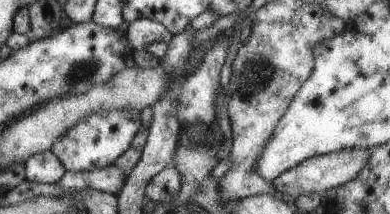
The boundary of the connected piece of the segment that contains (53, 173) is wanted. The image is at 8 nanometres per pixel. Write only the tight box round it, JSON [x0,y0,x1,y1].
[24,150,66,184]

